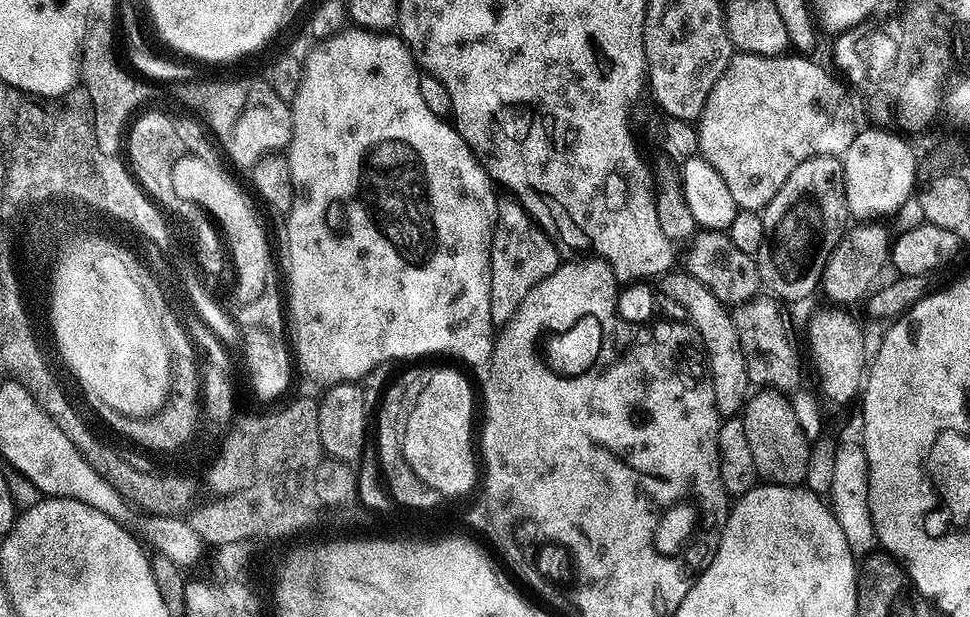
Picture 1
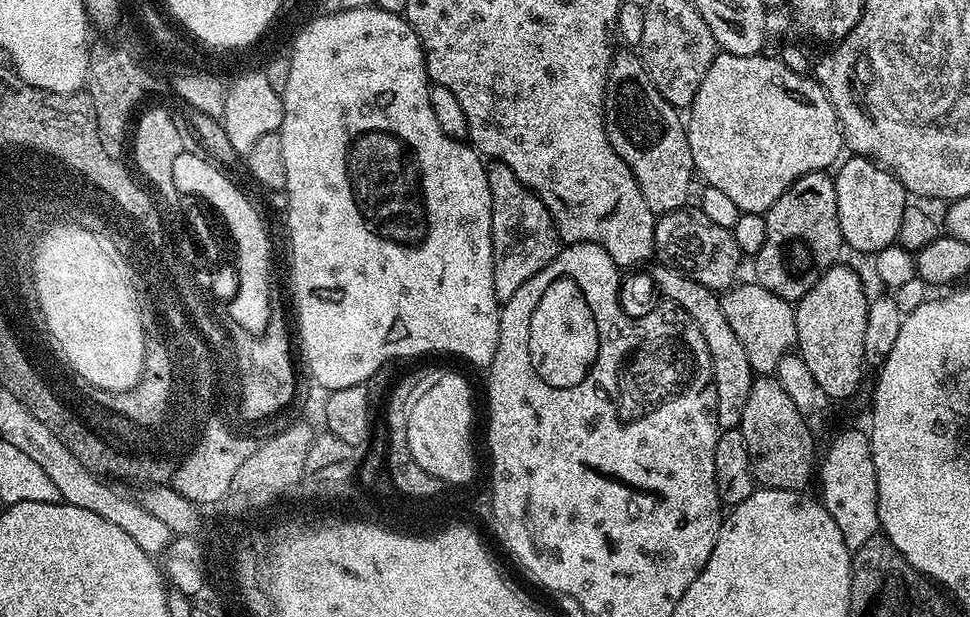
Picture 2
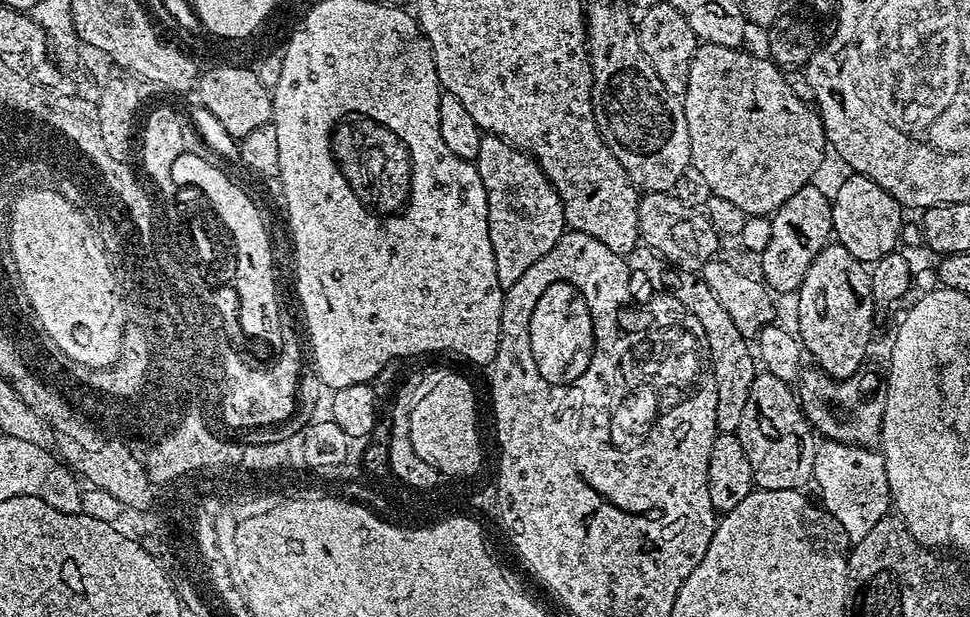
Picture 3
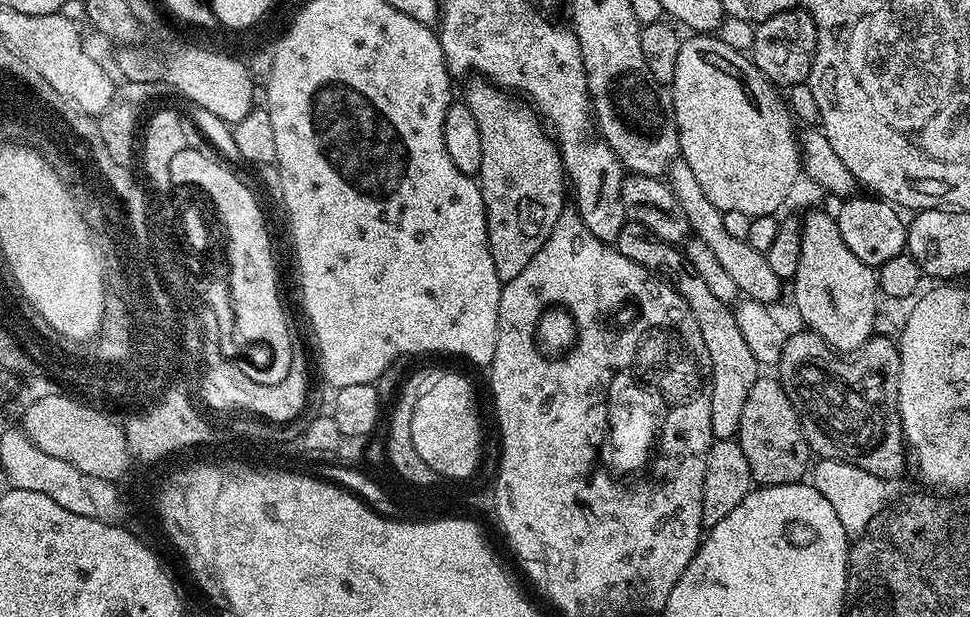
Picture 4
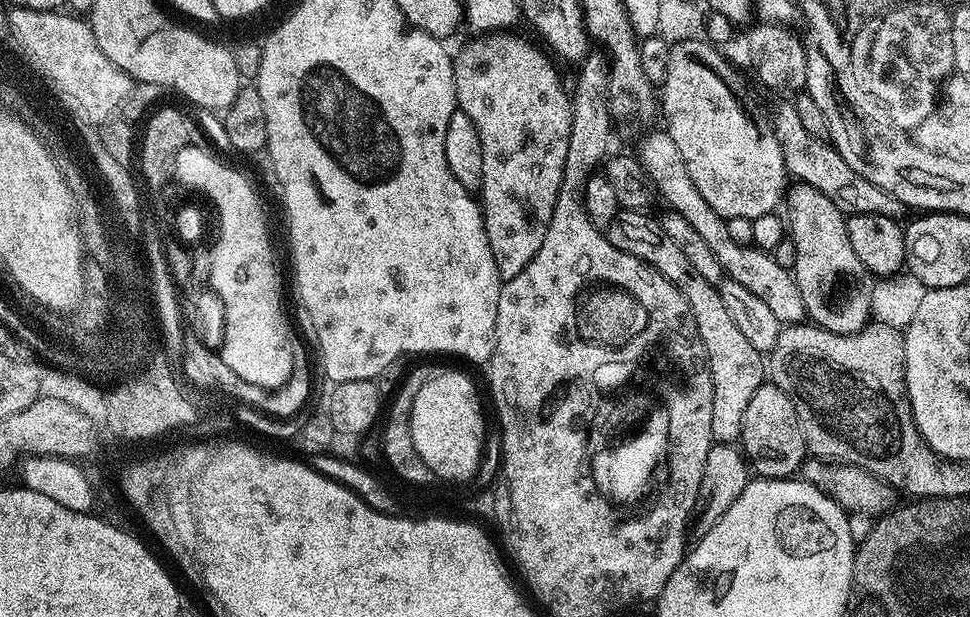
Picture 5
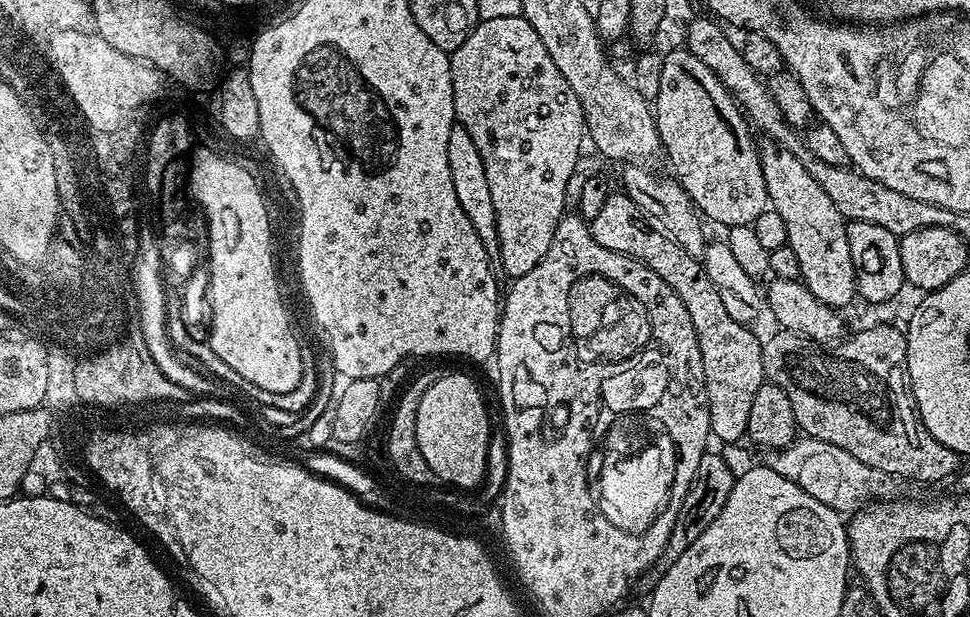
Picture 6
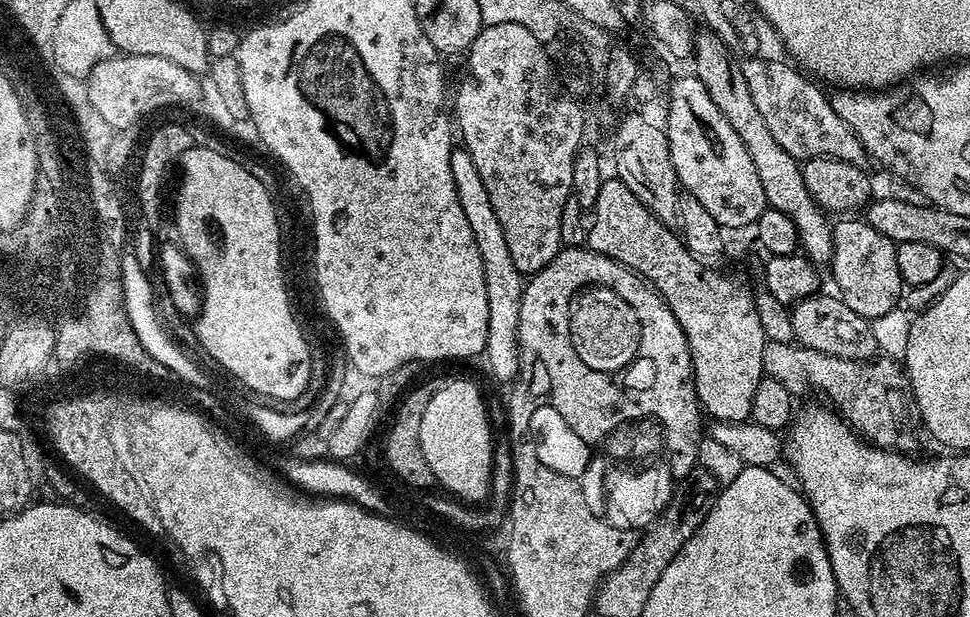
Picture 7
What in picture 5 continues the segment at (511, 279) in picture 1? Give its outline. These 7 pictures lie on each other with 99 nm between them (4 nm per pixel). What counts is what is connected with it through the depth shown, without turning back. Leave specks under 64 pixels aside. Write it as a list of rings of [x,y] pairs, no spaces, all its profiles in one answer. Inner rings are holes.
[[[493,30],[477,35],[477,40],[470,41],[460,53],[455,53],[452,66],[459,111],[474,122],[482,141],[482,182],[478,196],[482,201],[486,238],[501,281],[518,278],[518,274],[530,266],[530,258],[538,254],[542,238],[546,238],[550,214],[554,214],[554,202],[558,202],[558,186],[562,186],[572,121],[570,92],[566,84],[564,88],[555,66],[530,41],[510,33]]]

